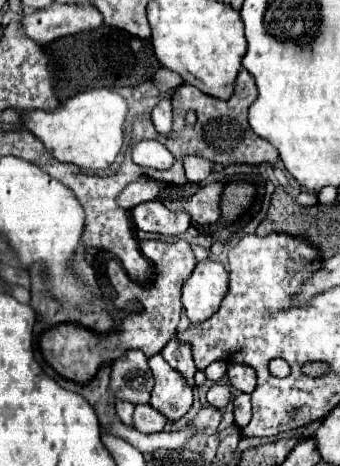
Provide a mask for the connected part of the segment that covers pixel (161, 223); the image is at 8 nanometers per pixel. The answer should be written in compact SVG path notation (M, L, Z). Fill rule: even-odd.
M159 200L135 206L131 210L131 216L139 230L155 232L163 236L179 236L191 224L191 218L187 212L171 212Z

